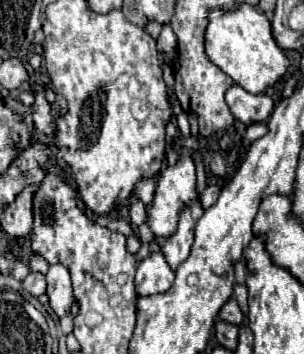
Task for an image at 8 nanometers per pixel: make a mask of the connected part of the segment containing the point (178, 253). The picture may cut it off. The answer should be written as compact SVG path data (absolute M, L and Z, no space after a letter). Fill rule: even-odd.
M184 206L178 218L178 228L172 236L162 246L162 252L166 256L166 262L170 264L172 270L178 268L180 262L184 262L190 256L190 248L194 244L194 218L190 216L190 206Z

